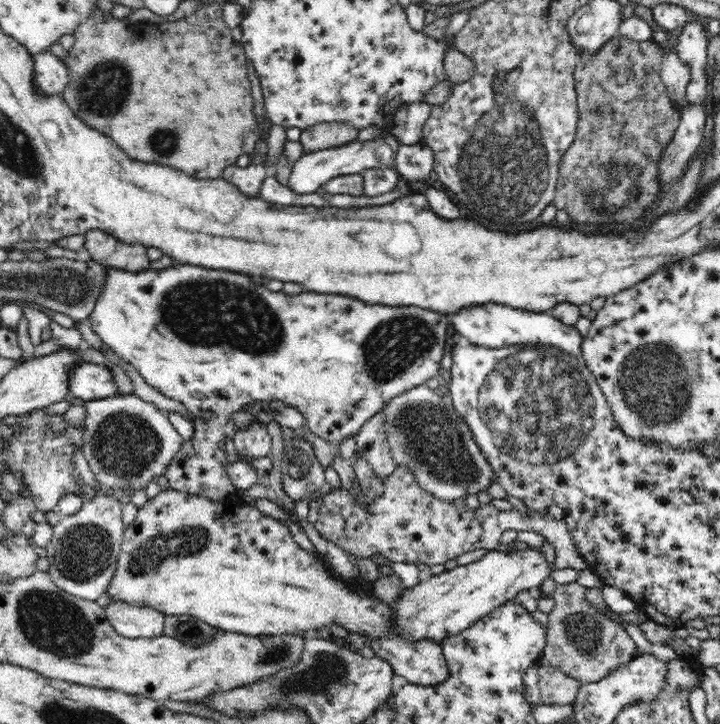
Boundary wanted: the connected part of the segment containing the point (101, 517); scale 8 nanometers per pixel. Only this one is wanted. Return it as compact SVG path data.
M104 490L85 500L74 514L61 516L53 526L50 542L42 551L50 563L48 573L56 586L65 593L102 603L117 570L125 527L122 523L122 502L104 494Z

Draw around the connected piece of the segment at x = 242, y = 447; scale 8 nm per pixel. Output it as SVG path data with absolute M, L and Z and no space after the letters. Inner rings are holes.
M252 420L248 428L237 430L232 439L237 452L245 458L262 458L271 454L271 437L268 435L265 424Z

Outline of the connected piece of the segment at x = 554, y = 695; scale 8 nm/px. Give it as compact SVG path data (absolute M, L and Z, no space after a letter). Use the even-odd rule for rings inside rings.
M543 663L538 668L538 687L542 705L572 705L581 685L580 681L549 664Z

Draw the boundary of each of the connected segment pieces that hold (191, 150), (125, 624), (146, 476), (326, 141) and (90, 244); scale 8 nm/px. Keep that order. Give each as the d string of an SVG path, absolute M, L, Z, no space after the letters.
M204 2L200 4L193 14L177 21L166 21L162 24L147 24L146 22L130 22L127 19L116 19L111 13L104 15L96 6L92 14L76 26L74 32L74 44L67 51L64 59L68 69L69 84L60 95L72 112L84 122L88 122L92 128L100 130L102 134L110 136L120 150L124 150L130 158L136 158L140 162L156 162L162 166L170 166L176 170L184 171L192 177L201 179L220 179L222 170L226 166L232 166L242 154L252 155L255 142L261 140L261 130L253 111L253 96L251 94L251 82L248 78L248 62L243 45L232 37L232 29L223 19L223 3Z
M118 599L103 603L108 622L126 638L154 638L164 635L165 614L142 605L130 605Z
M134 393L131 395L116 394L108 396L108 398L100 398L100 400L86 401L83 407L86 415L84 427L82 427L84 430L83 455L96 480L105 490L114 488L145 489L149 482L156 482L155 476L163 474L167 464L171 463L184 442L182 436L170 424L168 413L159 410L153 403L140 399Z
M320 122L302 130L299 143L308 154L357 140L358 129L343 122Z
M98 229L89 230L83 235L83 247L92 260L124 271L138 272L150 268L151 260L144 245L126 244Z

